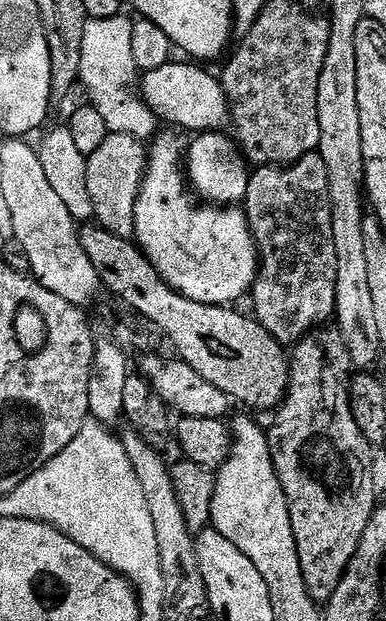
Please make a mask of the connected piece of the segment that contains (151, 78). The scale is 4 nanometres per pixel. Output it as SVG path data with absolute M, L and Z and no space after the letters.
M170 61L163 67L146 72L142 76L141 94L147 103L147 107L154 112L158 120L163 121L165 119L177 127L191 131L190 133L228 130L233 121L233 115L230 110L230 99L224 92L222 82L216 76L214 78L209 72L199 68L202 66L189 61L183 62L187 63Z

